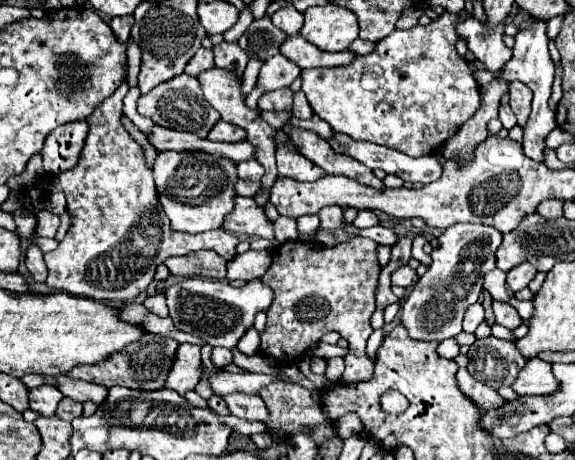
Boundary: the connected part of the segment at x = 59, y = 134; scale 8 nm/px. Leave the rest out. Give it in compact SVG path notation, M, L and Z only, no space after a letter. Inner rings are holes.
M74 121L74 125L62 125L62 129L54 129L54 133L50 133L50 137L46 137L44 149L42 149L44 171L46 173L62 173L62 171L72 169L78 163L86 135L88 135L88 123L86 121Z

